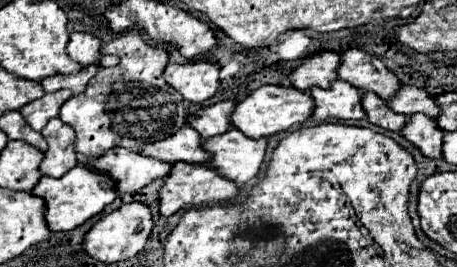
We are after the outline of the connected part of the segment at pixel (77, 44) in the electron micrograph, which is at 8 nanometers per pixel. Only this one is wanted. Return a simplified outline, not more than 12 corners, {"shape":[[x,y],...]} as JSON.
{"shape":[[71,33],[67,55],[79,65],[101,59],[101,41]]}

